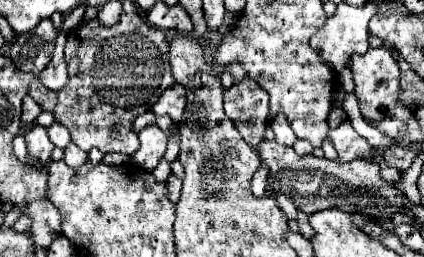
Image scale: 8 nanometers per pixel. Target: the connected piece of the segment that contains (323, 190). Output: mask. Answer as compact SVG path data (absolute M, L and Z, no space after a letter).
M264 140L256 146L256 152L270 168L268 172L268 192L274 194L284 194L294 204L306 212L314 214L318 210L326 208L346 208L346 212L354 212L354 208L366 210L368 216L394 216L400 212L402 206L408 206L408 202L402 196L400 190L396 190L396 184L388 184L380 180L378 166L366 160L352 160L346 164L340 162L330 162L326 158L316 158L312 154L300 156L294 152L294 148L282 146L276 140Z

